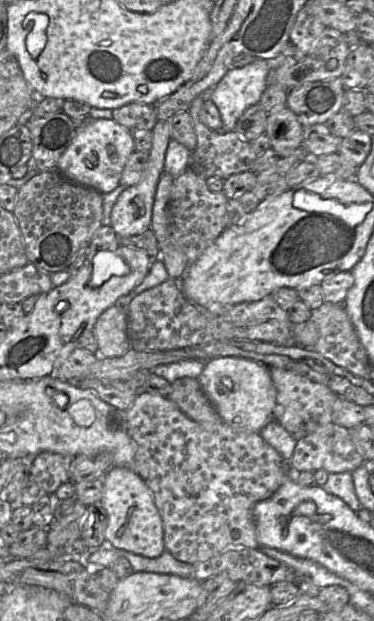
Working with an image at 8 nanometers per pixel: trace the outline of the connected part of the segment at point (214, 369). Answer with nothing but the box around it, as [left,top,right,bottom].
[197,357,277,433]

